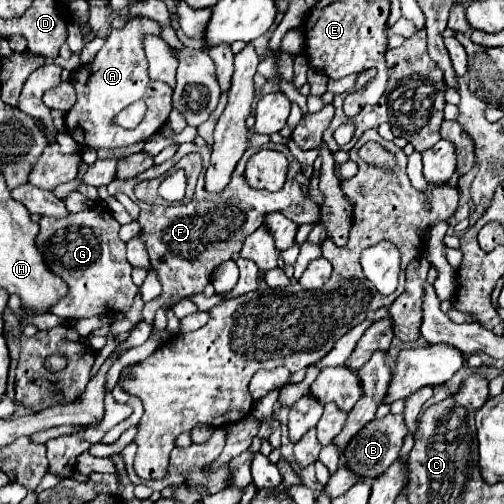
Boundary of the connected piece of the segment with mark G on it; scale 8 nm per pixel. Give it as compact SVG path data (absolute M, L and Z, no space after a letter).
M98 204L76 214L68 214L64 218L44 216L40 220L36 246L42 252L42 260L56 276L60 276L68 284L68 294L50 308L52 314L64 320L78 320L78 318L90 318L90 316L110 314L110 312L126 312L132 306L138 288L130 278L132 266L126 262L126 244L120 240L118 232L120 232L120 224L114 220L112 212Z

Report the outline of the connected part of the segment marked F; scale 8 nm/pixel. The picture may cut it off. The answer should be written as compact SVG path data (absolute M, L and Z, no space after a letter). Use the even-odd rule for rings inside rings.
M184 143L178 148L178 152L174 157L166 162L152 166L145 172L139 174L130 180L112 180L108 184L108 194L114 196L116 192L124 192L140 206L140 216L138 222L144 230L144 242L146 248L150 252L150 262L152 268L156 270L156 276L162 284L162 296L144 304L144 320L148 324L154 322L154 312L158 308L162 308L166 302L170 300L180 300L184 296L192 296L204 290L204 286L210 282L210 274L214 272L216 266L220 266L222 262L230 260L232 254L242 250L244 240L256 232L262 226L262 216L266 216L266 212L282 212L284 216L288 216L290 220L294 220L298 226L300 224L316 224L320 222L320 208L314 200L310 200L308 196L302 194L298 182L294 180L302 168L300 162L290 154L290 150L286 146L280 144L268 144L268 148L283 152L289 162L289 170L287 179L282 190L278 192L262 192L262 190L254 190L246 184L244 180L244 166L246 160L258 152L260 148L252 146L244 152L242 160L238 162L238 168L234 170L234 176L230 180L230 184L226 186L226 192L212 194L205 190L205 170L209 165L210 159L203 159L204 170L202 171L195 188L194 200L188 204L178 204L178 206L152 206L146 202L140 202L134 194L134 187L140 181L159 178L168 174L174 165L185 155L198 152L203 153L203 147L198 147L194 143Z

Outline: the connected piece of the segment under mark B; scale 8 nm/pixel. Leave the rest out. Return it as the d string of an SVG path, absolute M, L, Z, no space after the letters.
M388 414L382 420L372 420L348 444L348 448L344 452L344 464L348 468L352 468L352 472L358 472L358 476L362 476L364 480L374 480L374 476L380 476L382 472L386 472L386 468L394 460L398 460L398 452L402 448L406 434L408 434L408 430L406 430L402 414L396 414L396 416Z

